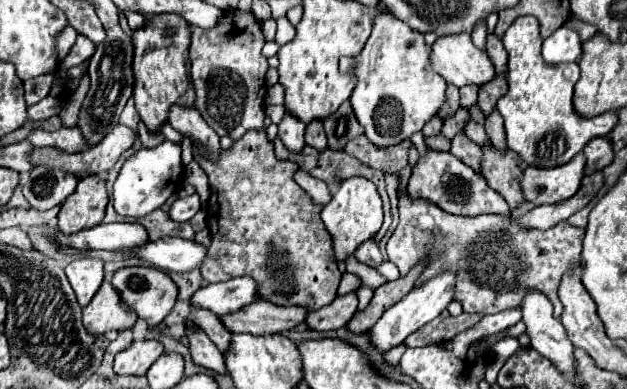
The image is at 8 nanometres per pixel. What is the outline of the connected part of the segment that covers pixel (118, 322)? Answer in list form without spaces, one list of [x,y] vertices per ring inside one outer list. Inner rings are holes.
[[[109,282],[93,296],[91,304],[83,308],[83,326],[91,336],[103,336],[107,332],[121,332],[137,322],[135,312],[125,308],[123,300]]]

